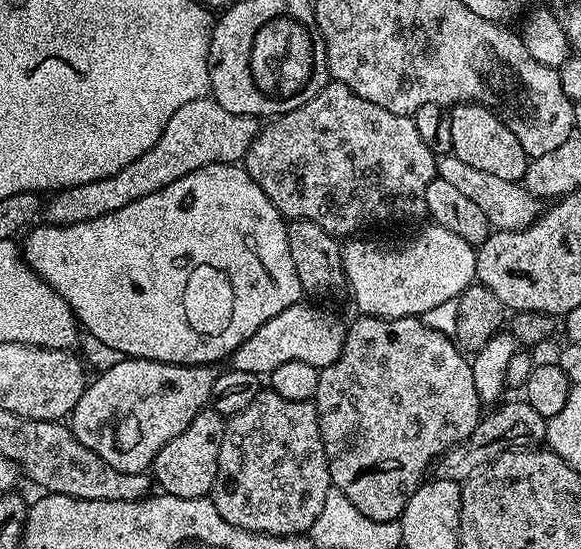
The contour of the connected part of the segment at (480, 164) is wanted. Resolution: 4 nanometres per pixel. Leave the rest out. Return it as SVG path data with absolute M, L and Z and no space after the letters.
M459 104L448 113L448 117L451 122L452 155L463 158L463 162L467 162L467 166L475 166L475 170L514 182L524 181L530 157L525 155L523 146L519 146L519 138L515 138L492 108L485 108L482 104Z

